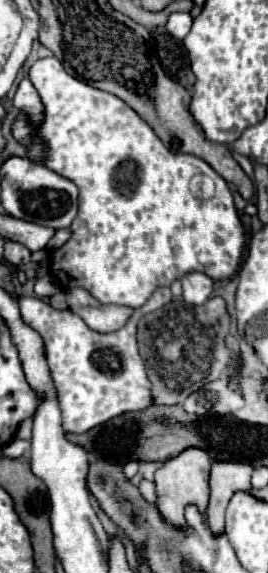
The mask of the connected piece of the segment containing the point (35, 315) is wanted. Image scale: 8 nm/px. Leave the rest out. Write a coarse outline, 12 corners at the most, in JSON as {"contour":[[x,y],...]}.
{"contour":[[18,300],[44,338],[62,426],[82,434],[152,404],[136,324],[90,330],[72,310]]}

